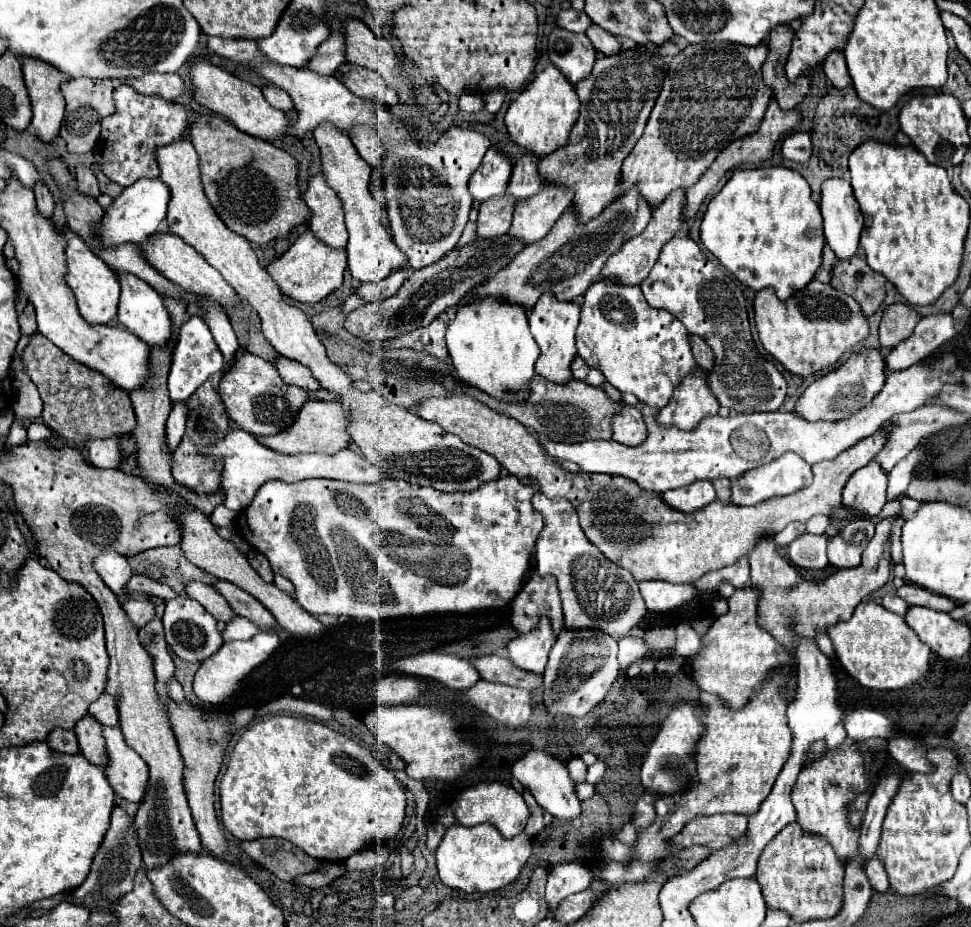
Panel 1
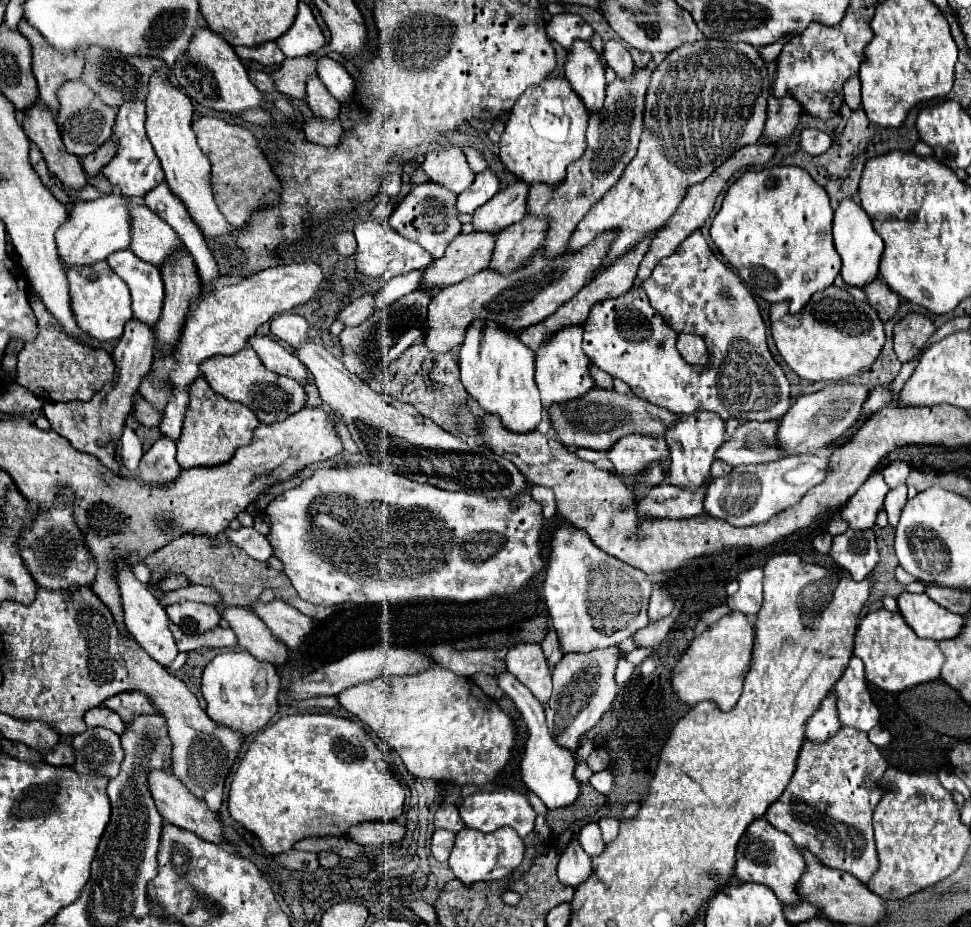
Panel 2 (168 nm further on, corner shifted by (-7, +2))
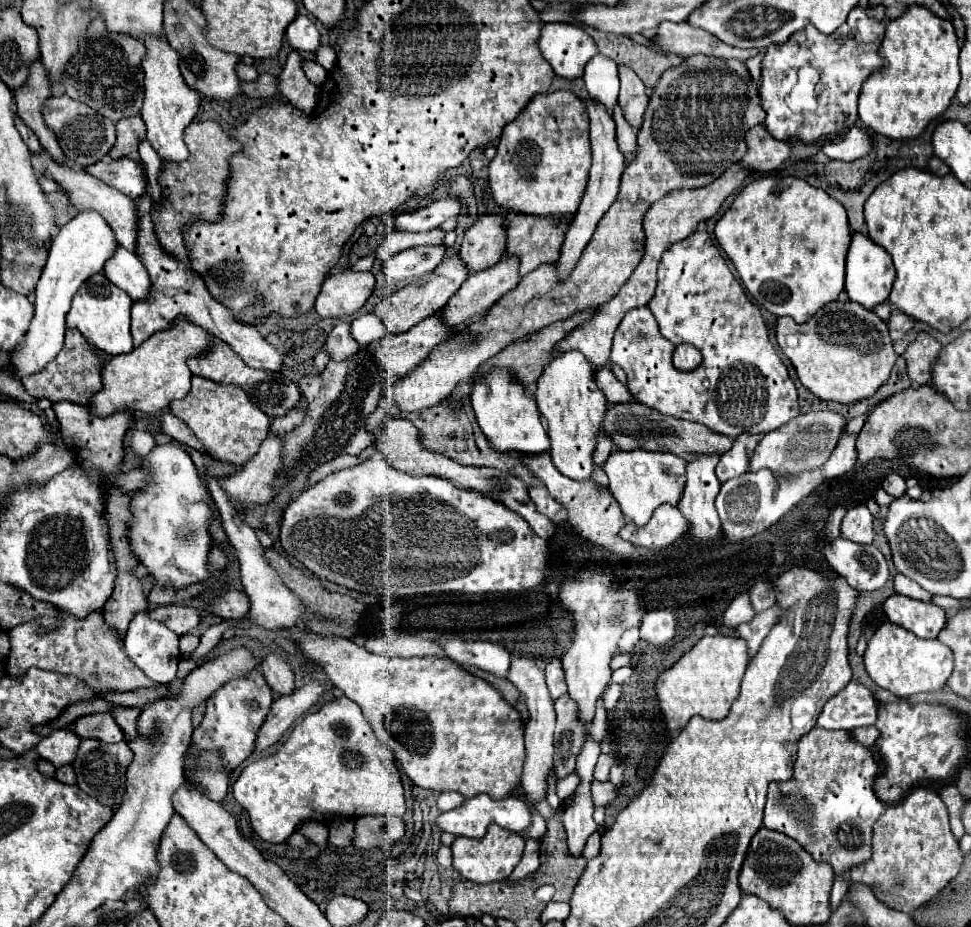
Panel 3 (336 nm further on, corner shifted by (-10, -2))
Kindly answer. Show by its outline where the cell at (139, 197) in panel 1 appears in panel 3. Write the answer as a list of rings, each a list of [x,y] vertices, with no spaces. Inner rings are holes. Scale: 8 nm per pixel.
[[[79,210],[73,220],[69,220],[65,226],[59,228],[51,248],[49,248],[49,258],[43,268],[41,280],[37,282],[35,294],[35,316],[29,326],[25,344],[21,348],[13,350],[13,366],[15,366],[15,376],[23,378],[27,374],[39,372],[47,360],[53,360],[57,352],[61,350],[63,344],[63,334],[65,334],[65,314],[69,312],[71,298],[79,290],[79,286],[93,274],[103,270],[103,264],[113,256],[117,250],[117,240],[107,224],[107,220],[95,212],[95,210]]]

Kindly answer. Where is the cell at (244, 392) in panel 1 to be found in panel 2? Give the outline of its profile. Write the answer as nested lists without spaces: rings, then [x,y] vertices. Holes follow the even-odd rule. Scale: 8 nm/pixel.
[[[242,348],[242,352],[236,352],[234,356],[218,356],[202,362],[202,376],[208,380],[214,392],[226,396],[232,402],[246,404],[264,424],[286,420],[286,416],[298,412],[306,404],[304,388],[288,376],[266,370],[252,348]]]

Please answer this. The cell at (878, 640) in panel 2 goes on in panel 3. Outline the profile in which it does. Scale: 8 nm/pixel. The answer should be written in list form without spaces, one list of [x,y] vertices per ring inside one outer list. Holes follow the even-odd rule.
[[[889,620],[883,622],[869,638],[863,658],[865,670],[871,680],[879,688],[885,688],[901,698],[919,692],[941,690],[953,672],[953,654],[945,644],[941,644],[939,640],[921,640],[909,630],[891,624]]]

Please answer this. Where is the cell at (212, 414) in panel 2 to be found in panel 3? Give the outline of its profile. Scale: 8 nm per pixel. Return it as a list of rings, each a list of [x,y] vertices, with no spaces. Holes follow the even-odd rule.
[[[193,376],[189,394],[181,400],[175,400],[169,408],[173,408],[173,412],[177,412],[177,416],[181,416],[181,420],[185,420],[185,424],[193,430],[207,456],[235,466],[243,466],[251,456],[257,454],[271,426],[269,418],[249,402],[241,388],[231,384],[215,384],[201,376]]]

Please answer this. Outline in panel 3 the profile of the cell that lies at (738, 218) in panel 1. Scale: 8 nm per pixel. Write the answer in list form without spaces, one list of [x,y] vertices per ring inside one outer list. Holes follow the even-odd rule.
[[[763,176],[747,184],[737,194],[731,208],[715,224],[715,238],[733,262],[751,298],[775,316],[791,316],[795,322],[805,322],[821,306],[825,306],[831,300],[837,300],[837,296],[843,290],[843,258],[851,240],[847,212],[825,190],[811,186],[801,178],[785,176],[779,180],[775,176]]]

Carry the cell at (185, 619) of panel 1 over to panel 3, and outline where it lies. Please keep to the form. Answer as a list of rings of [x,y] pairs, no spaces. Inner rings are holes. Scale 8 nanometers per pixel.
[[[169,604],[169,606],[157,606],[151,612],[153,612],[153,616],[157,616],[157,620],[165,622],[165,626],[169,626],[169,630],[177,632],[179,636],[189,634],[193,628],[197,628],[201,624],[199,610],[191,608],[191,606]]]

